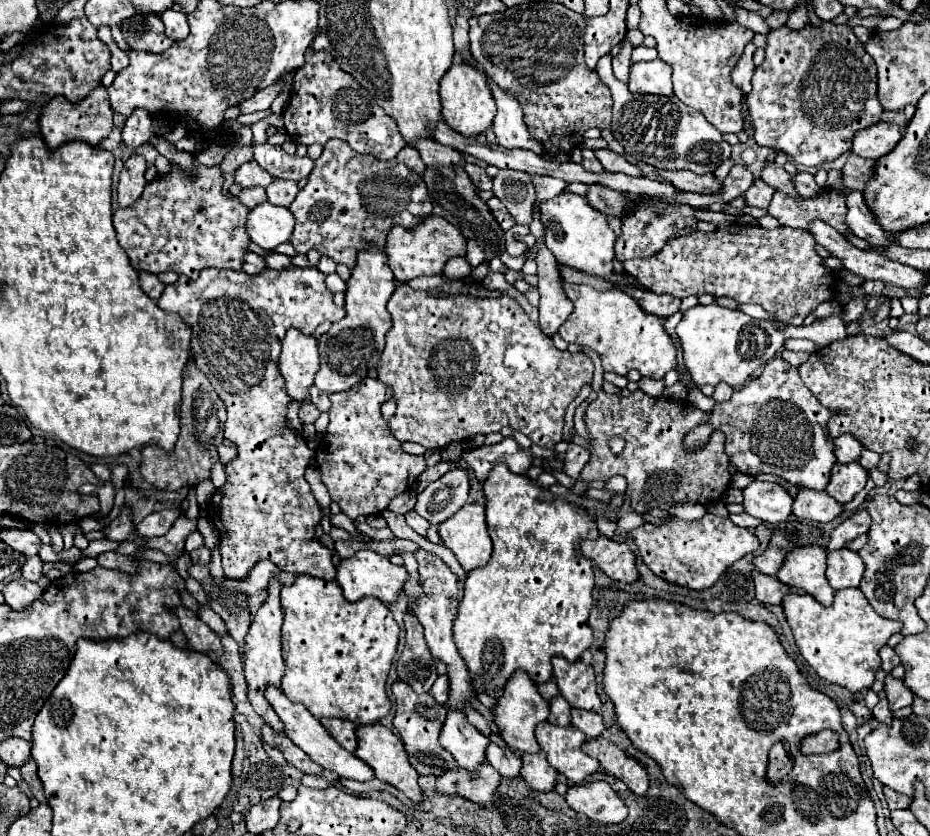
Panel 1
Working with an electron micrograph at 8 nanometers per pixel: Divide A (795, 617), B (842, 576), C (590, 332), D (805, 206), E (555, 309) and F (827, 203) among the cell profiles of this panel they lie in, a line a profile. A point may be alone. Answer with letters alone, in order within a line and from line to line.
A
B
C
D F
E

